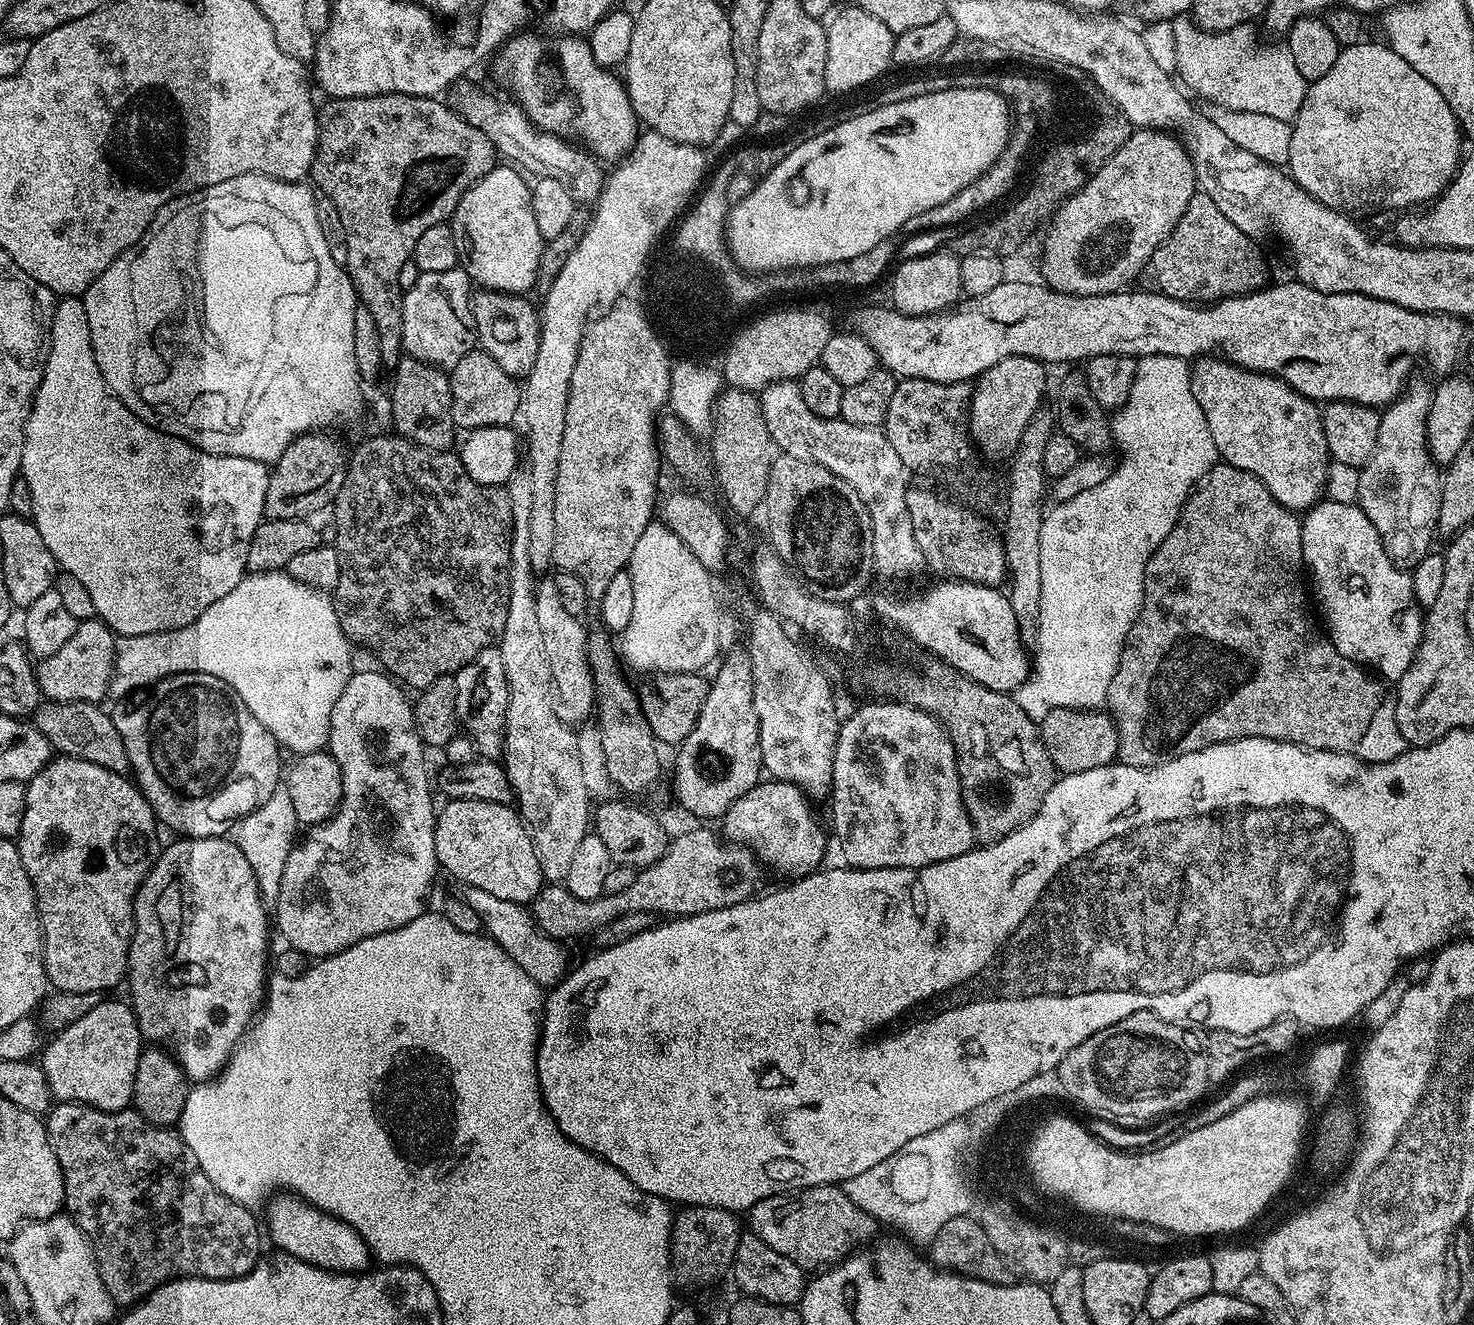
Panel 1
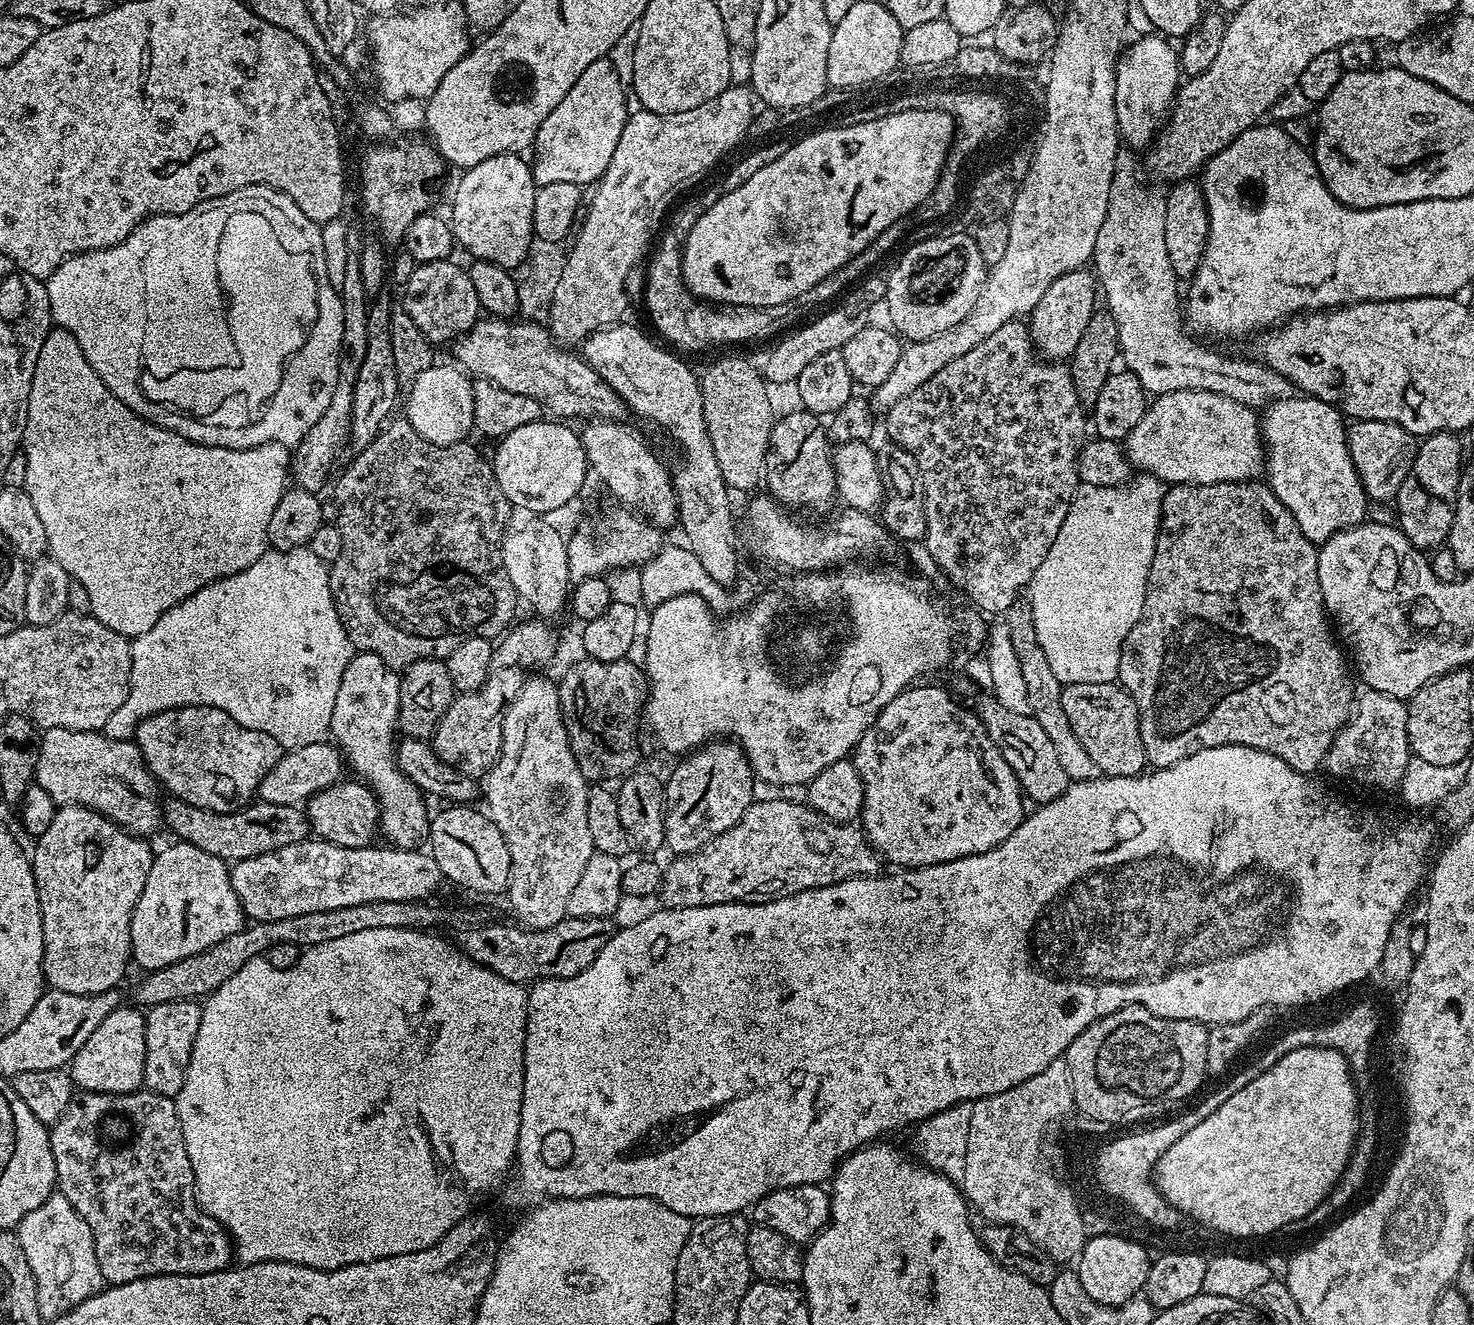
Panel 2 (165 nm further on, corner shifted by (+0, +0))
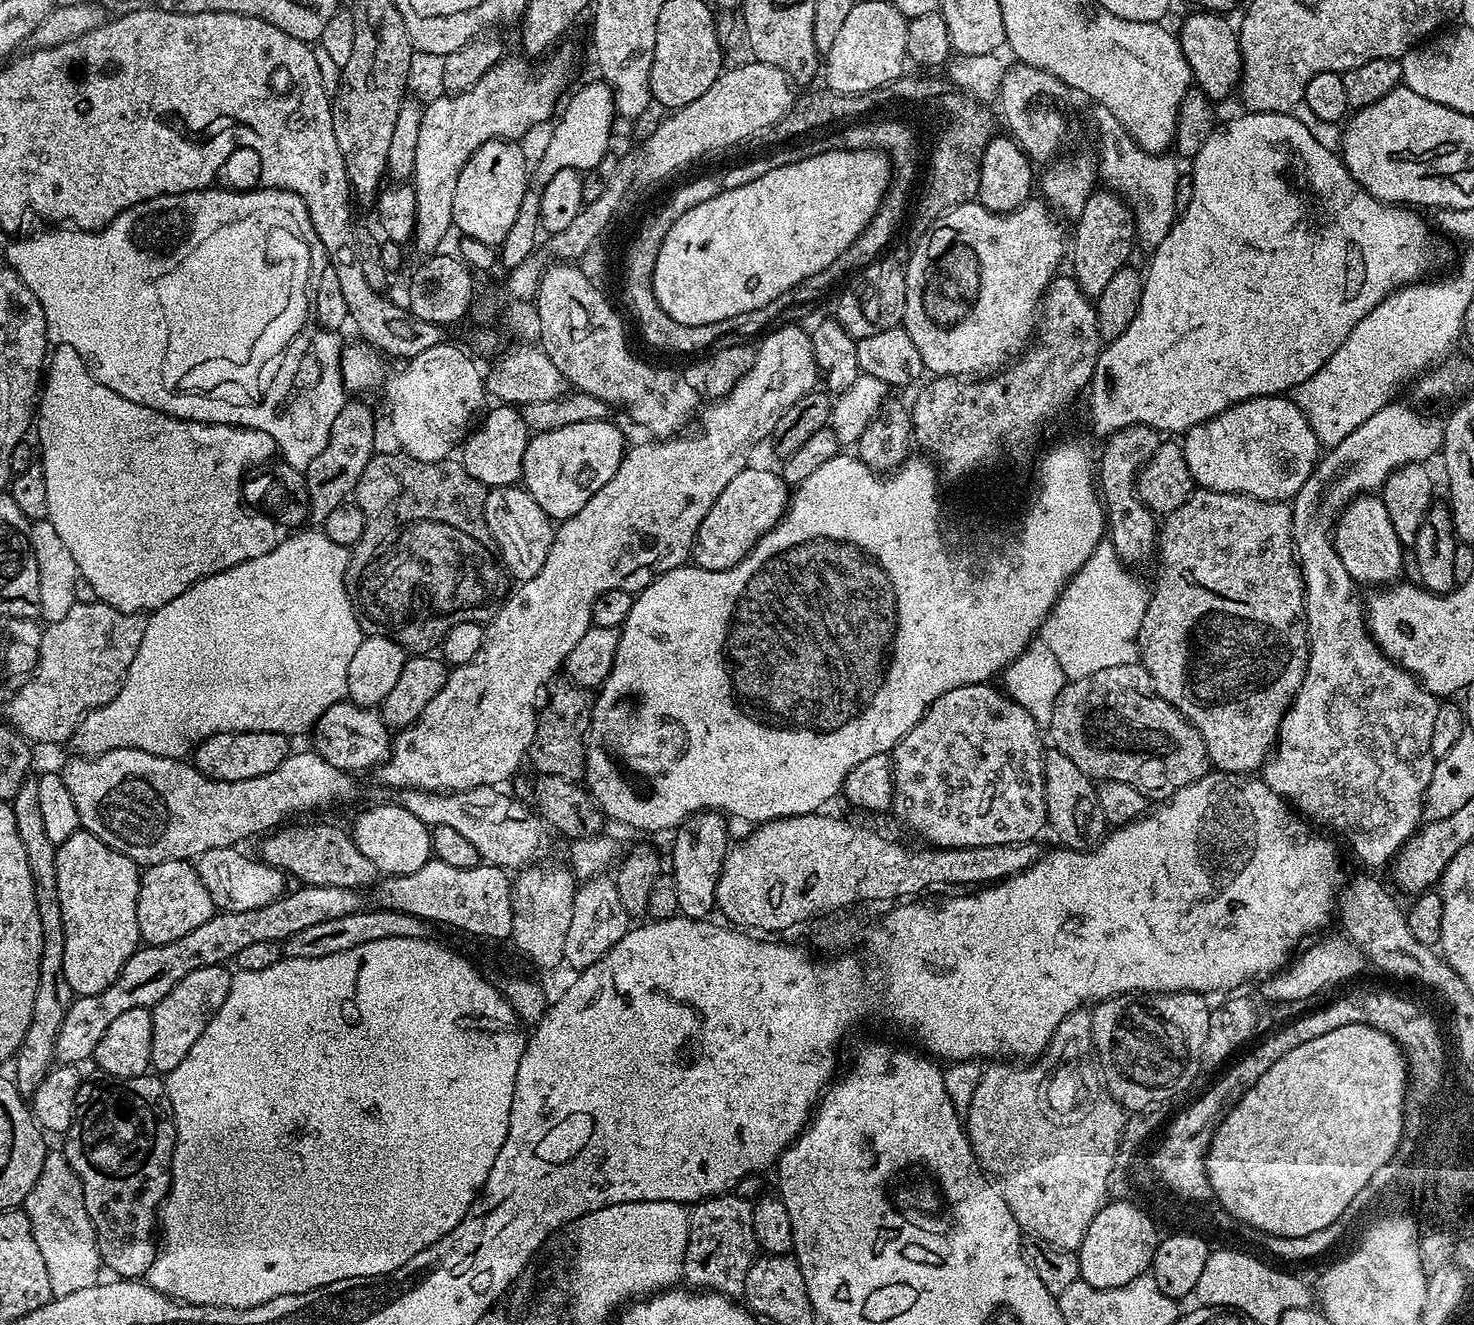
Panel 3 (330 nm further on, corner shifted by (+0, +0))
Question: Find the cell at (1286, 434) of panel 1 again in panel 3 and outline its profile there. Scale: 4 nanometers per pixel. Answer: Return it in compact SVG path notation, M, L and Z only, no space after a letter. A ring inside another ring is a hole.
M1361 494L1343 508L1334 529L1334 543L1338 558L1342 558L1342 566L1346 566L1359 585L1388 586L1399 577L1396 575L1404 564L1406 548L1398 534L1394 534L1390 514L1386 514L1386 506L1379 495Z

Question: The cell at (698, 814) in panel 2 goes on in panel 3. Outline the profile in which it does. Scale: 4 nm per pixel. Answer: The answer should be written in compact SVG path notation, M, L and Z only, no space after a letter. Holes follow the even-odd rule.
M707 810L691 817L675 833L676 841L672 844L672 868L670 874L674 878L674 882L678 886L678 906L680 907L679 915L690 918L691 920L702 920L711 917L716 908L716 883L720 877L720 871L724 865L724 857L730 851L730 843L728 844L728 824L721 813L709 812Z

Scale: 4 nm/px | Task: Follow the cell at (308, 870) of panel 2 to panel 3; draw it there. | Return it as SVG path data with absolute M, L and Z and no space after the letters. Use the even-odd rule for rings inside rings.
M239 847L215 848L206 850L195 861L196 873L210 895L213 905L222 912L237 912L238 910L256 910L258 906L266 906L283 896L286 891L285 873L264 863L263 859L251 860L240 853Z

